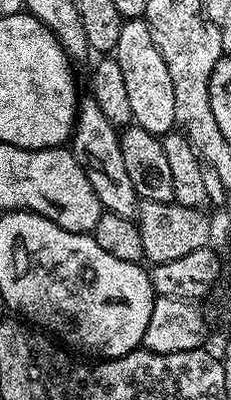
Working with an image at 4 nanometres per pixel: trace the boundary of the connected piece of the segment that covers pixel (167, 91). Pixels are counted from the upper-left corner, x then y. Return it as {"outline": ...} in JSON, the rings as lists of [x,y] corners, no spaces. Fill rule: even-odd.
{"outline":[[[143,17],[124,21],[122,33],[118,35],[114,57],[118,60],[118,68],[122,68],[123,78],[126,79],[126,93],[130,99],[133,123],[157,136],[173,133],[176,117],[174,84],[170,80],[170,68],[166,68],[166,60],[162,60],[162,52],[158,52],[154,36],[150,36],[150,28]]]}

